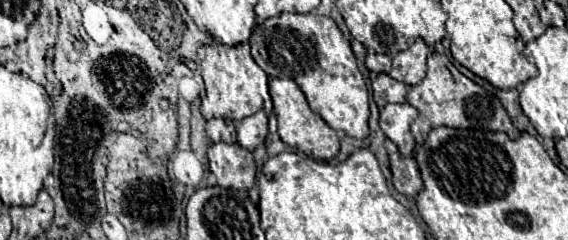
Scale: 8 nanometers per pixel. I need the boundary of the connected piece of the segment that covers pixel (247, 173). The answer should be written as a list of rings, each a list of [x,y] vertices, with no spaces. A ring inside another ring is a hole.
[[[218,142],[208,148],[210,170],[218,178],[218,184],[234,190],[248,190],[256,180],[256,164],[252,152],[238,144]]]

